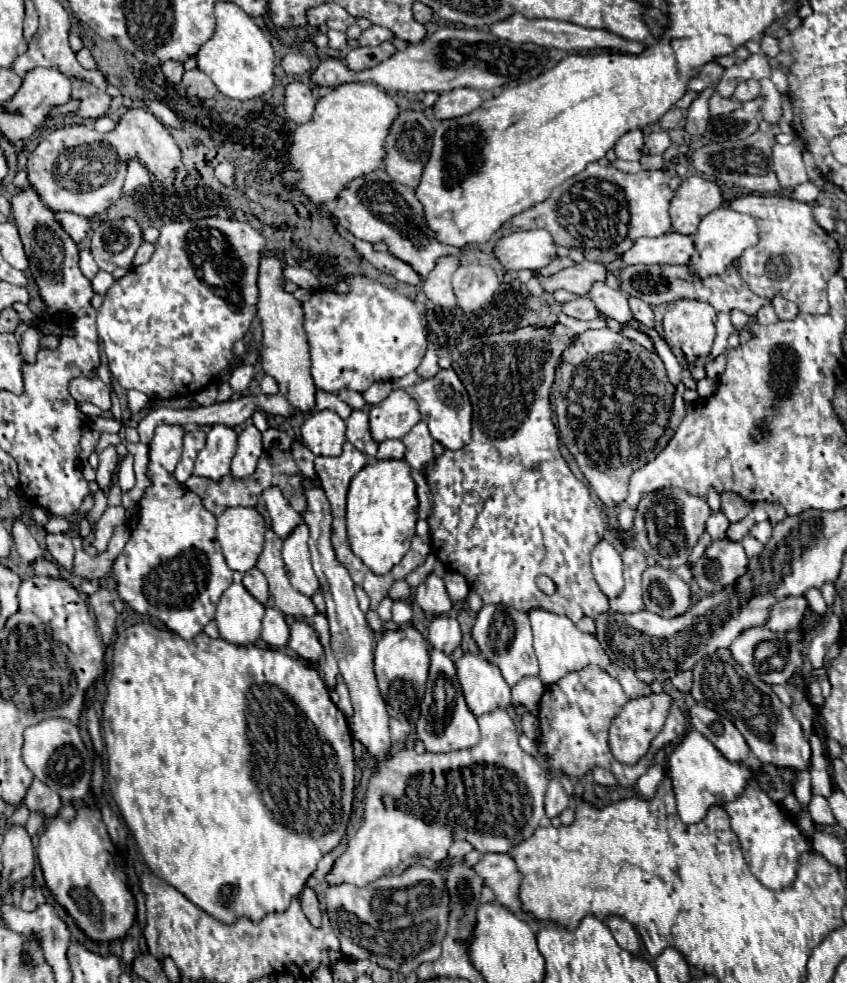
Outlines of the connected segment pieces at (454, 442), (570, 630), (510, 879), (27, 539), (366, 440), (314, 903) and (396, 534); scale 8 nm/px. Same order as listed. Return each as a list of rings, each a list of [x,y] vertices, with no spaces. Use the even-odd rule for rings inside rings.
[[[452,368],[440,370],[434,378],[414,384],[412,398],[418,402],[422,420],[426,422],[426,426],[436,442],[440,442],[444,448],[450,448],[450,450],[458,450],[468,444],[470,428],[472,428],[472,406],[470,406],[466,388],[462,386],[462,382],[458,380],[458,376]]]
[[[530,610],[530,624],[532,624],[532,632],[534,632],[534,650],[536,650],[536,656],[538,656],[538,662],[540,662],[540,680],[548,686],[548,684],[554,684],[558,682],[560,678],[564,678],[566,674],[574,672],[574,670],[580,670],[588,664],[596,664],[600,668],[604,668],[612,678],[616,678],[624,692],[630,696],[630,698],[638,698],[638,696],[646,696],[650,694],[650,688],[646,682],[640,682],[632,670],[622,670],[620,666],[616,666],[608,656],[606,652],[602,650],[600,642],[592,636],[592,634],[584,634],[578,630],[578,626],[568,618],[568,616],[562,616],[562,614],[554,614],[554,612],[548,612],[548,610]]]
[[[484,854],[472,868],[484,880],[484,884],[492,888],[502,906],[506,906],[514,914],[522,912],[518,896],[522,876],[510,854]]]
[[[14,520],[14,524],[12,524],[12,538],[14,538],[14,546],[16,546],[18,554],[26,562],[42,558],[42,550],[38,546],[38,542],[34,540],[34,536],[30,534],[28,526],[22,520]]]
[[[354,410],[350,414],[350,418],[346,420],[348,432],[346,438],[350,444],[354,444],[360,452],[364,452],[366,456],[374,458],[376,450],[378,450],[378,442],[370,436],[370,428],[368,428],[368,412],[364,410]]]
[[[306,886],[306,888],[300,892],[298,898],[300,898],[300,902],[302,902],[302,910],[304,910],[304,914],[308,916],[308,920],[310,920],[314,926],[320,926],[322,910],[320,910],[320,902],[318,902],[316,890]]]
[[[378,460],[364,466],[350,482],[348,490],[348,540],[352,552],[374,572],[386,574],[410,548],[418,520],[416,484],[406,460]]]

